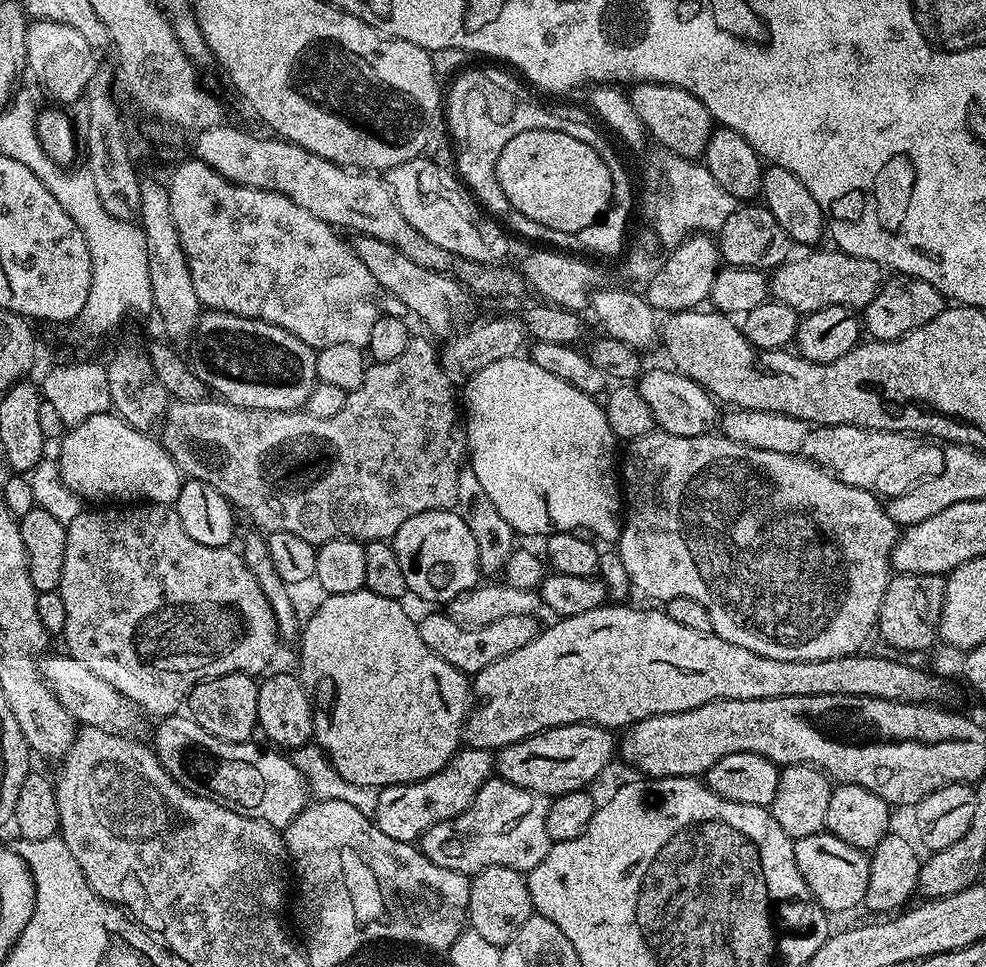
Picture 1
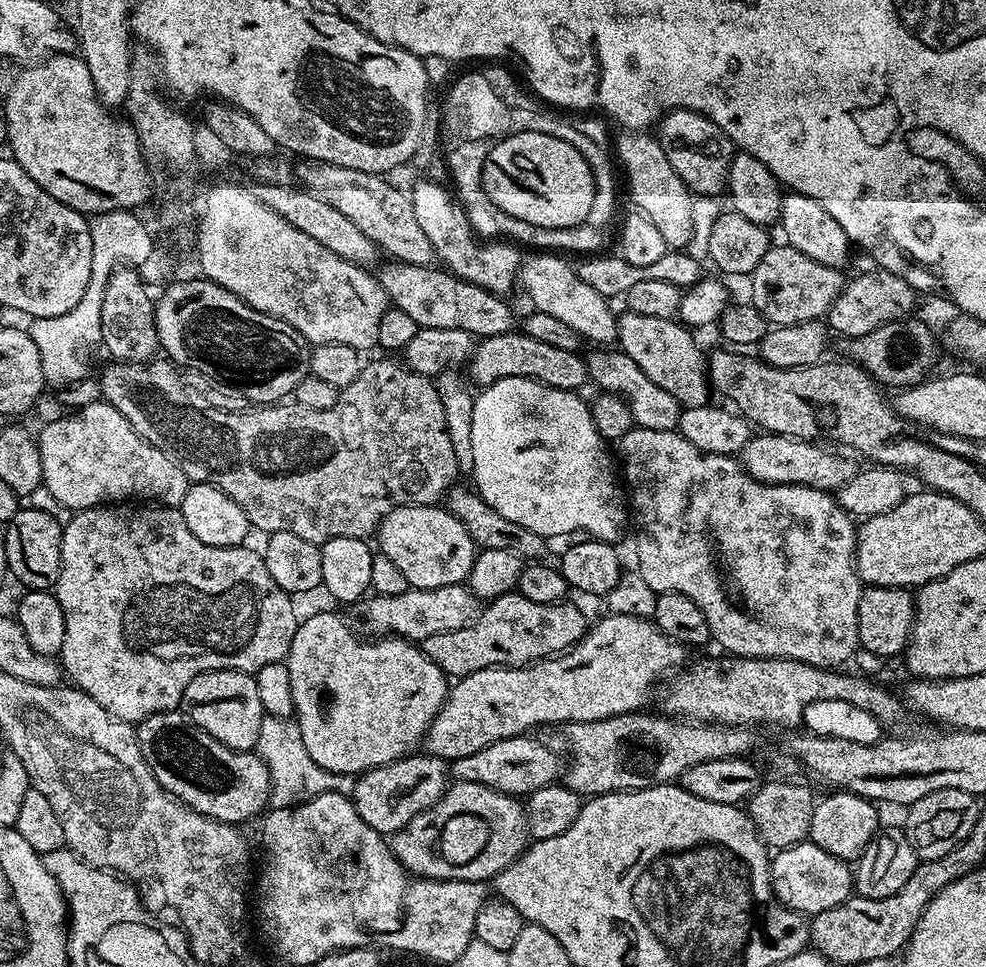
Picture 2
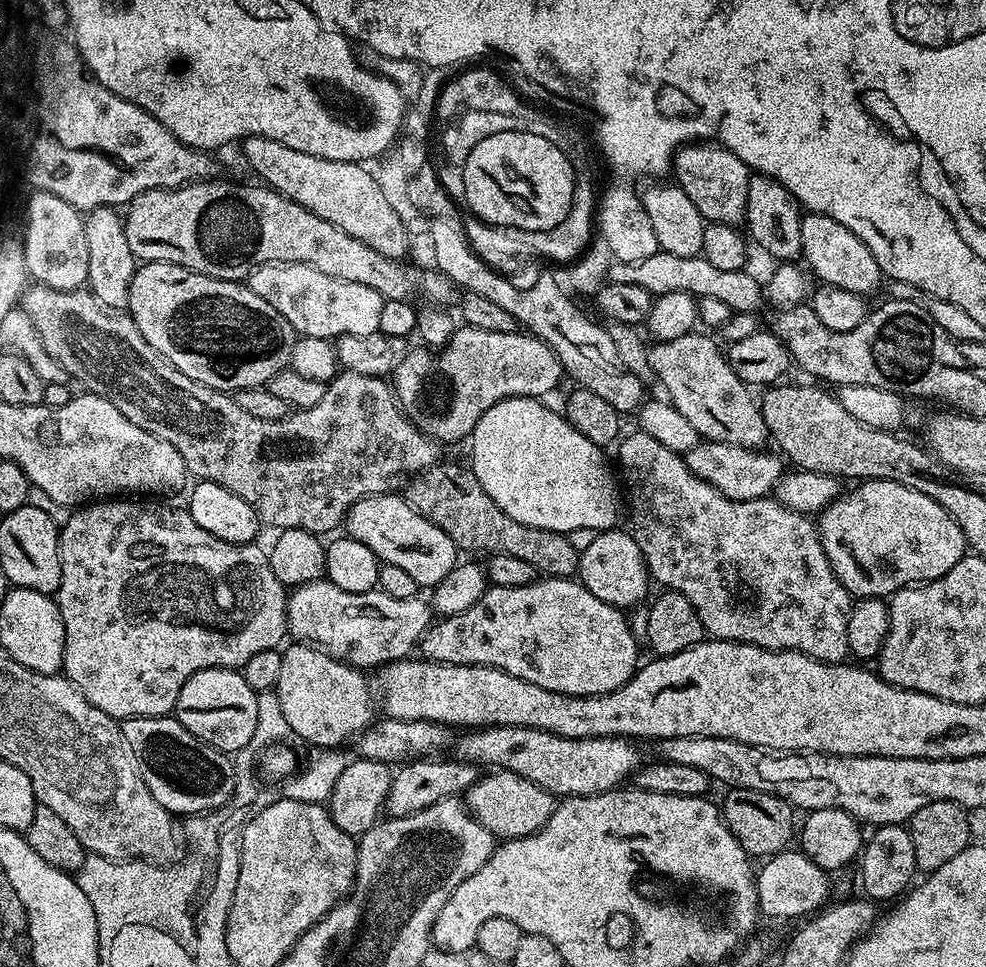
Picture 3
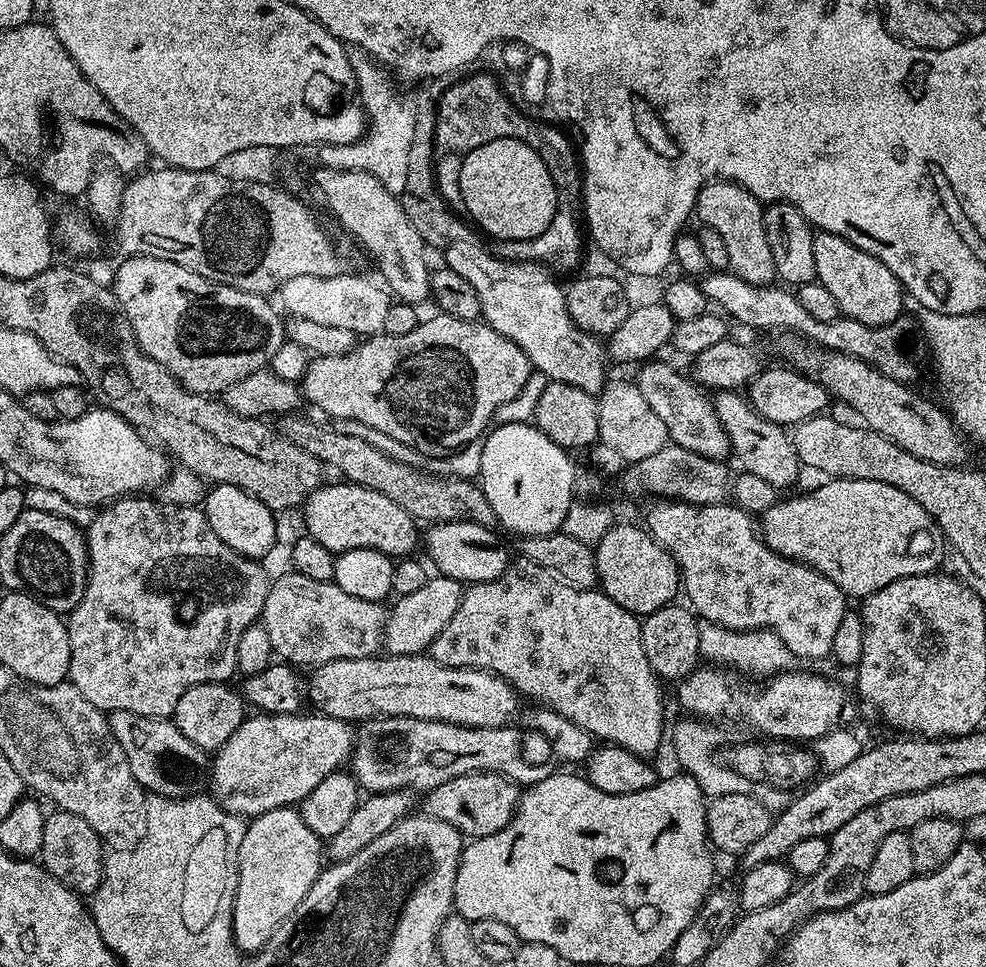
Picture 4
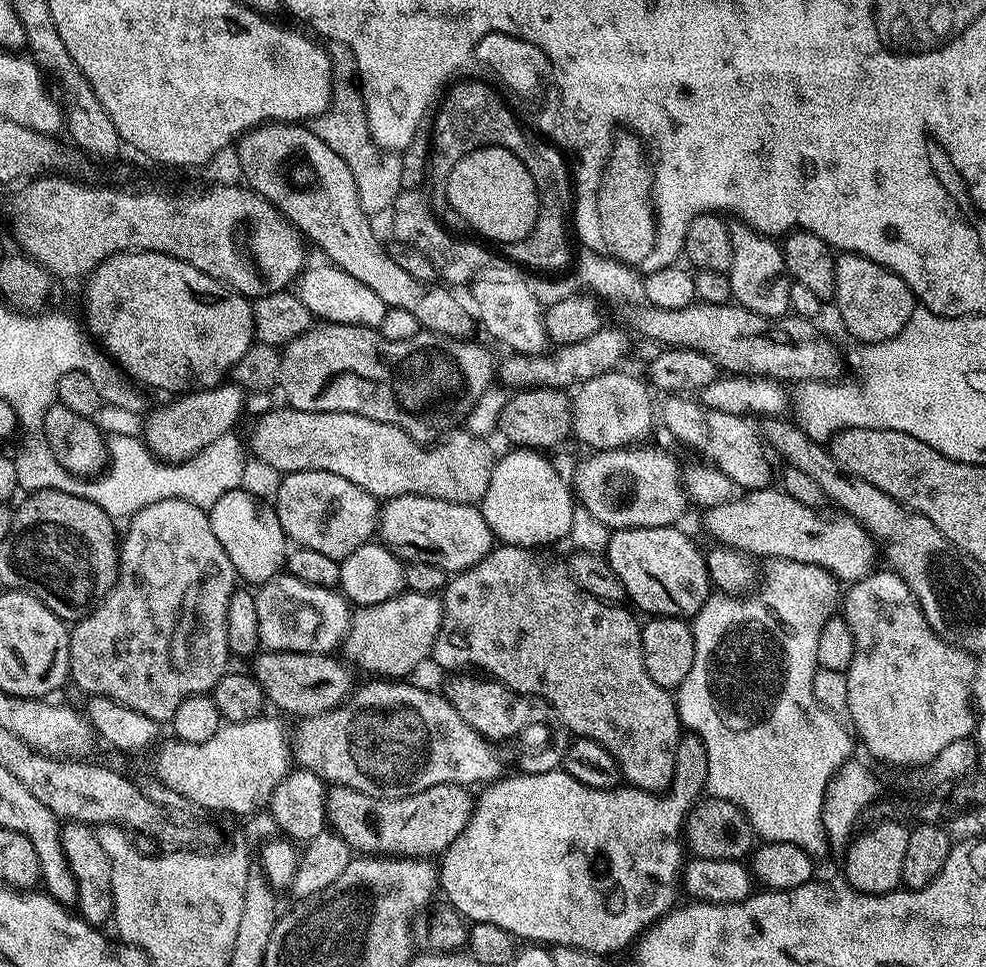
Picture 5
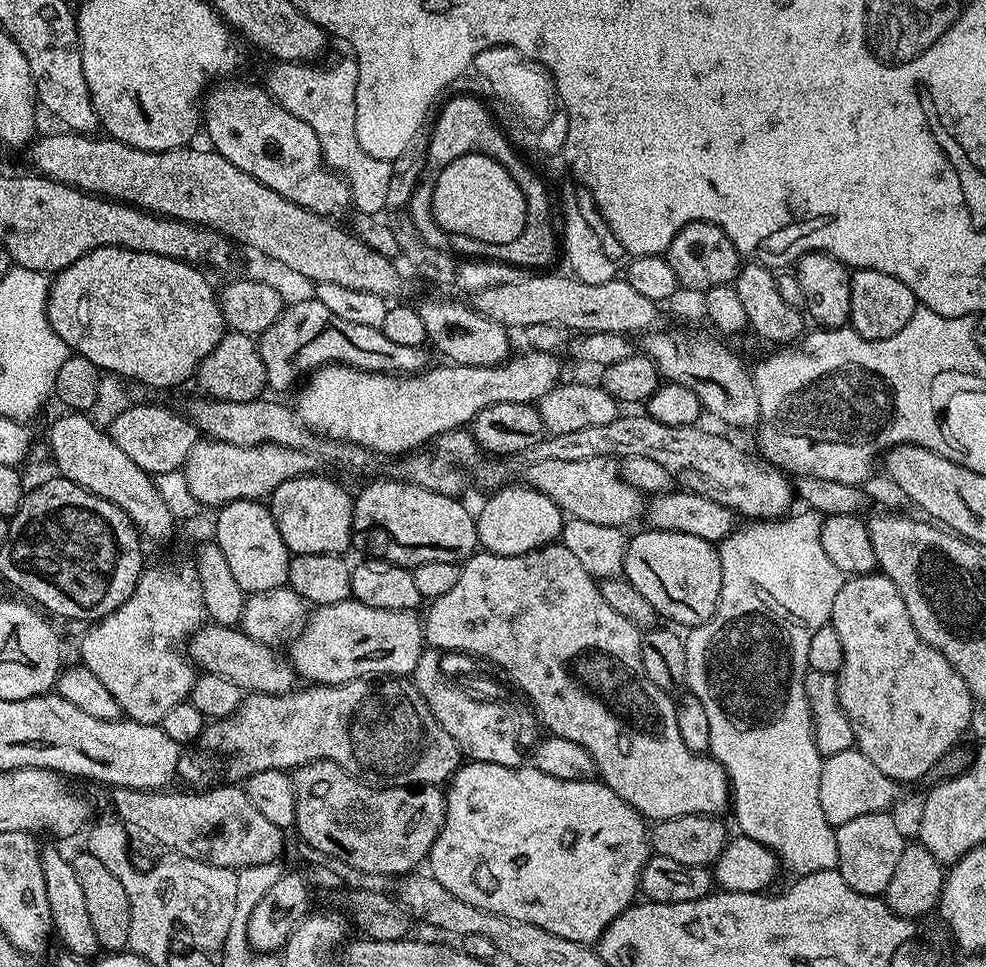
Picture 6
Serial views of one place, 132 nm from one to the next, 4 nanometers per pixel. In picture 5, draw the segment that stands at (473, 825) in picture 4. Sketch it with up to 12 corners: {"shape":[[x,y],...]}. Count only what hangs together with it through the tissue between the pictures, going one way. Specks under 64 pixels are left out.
{"shape":[[463,784],[401,800],[328,788],[353,853],[436,858],[470,822]]}

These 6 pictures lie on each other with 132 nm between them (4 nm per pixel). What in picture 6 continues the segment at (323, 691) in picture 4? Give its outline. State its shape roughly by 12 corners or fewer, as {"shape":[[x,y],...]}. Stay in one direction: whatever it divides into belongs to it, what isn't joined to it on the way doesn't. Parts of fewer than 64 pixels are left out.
{"shape":[[201,624],[186,652],[248,694],[286,694],[291,659],[236,626]]}

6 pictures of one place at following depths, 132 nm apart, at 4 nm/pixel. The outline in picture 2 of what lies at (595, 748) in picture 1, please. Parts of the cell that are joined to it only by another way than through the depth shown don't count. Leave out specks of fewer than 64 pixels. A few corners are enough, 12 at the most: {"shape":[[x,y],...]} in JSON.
{"shape":[[532,734],[451,761],[451,779],[527,798],[566,771]]}

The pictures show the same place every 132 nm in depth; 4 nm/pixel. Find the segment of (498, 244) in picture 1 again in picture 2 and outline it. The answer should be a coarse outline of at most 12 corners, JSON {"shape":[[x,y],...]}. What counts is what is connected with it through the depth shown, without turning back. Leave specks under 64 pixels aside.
{"shape":[[417,179],[414,214],[435,259],[508,294],[521,249],[481,242],[443,183]]}

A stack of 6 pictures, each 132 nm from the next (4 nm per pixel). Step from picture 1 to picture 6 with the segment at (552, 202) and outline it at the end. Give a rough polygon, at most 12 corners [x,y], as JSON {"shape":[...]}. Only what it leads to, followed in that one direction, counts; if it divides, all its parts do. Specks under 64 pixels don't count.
{"shape":[[486,154],[437,172],[444,232],[514,242],[526,198]]}

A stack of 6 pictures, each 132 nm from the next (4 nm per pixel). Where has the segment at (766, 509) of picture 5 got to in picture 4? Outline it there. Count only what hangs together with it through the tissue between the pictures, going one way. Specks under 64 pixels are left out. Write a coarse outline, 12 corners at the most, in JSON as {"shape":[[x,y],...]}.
{"shape":[[828,478],[759,517],[770,550],[848,598],[939,569],[910,494]]}

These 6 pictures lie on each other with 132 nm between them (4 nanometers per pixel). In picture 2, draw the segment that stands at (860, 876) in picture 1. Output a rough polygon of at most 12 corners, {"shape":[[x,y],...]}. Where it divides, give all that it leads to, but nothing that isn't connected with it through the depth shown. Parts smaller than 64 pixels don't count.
{"shape":[[811,842],[771,857],[772,893],[793,912],[846,902],[853,869]]}

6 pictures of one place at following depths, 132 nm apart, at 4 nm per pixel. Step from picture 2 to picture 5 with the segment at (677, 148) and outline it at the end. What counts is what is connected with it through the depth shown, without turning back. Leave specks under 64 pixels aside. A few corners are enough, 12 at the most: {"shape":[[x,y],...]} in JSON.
{"shape":[[731,225],[732,300],[754,314],[789,315],[781,245]]}

